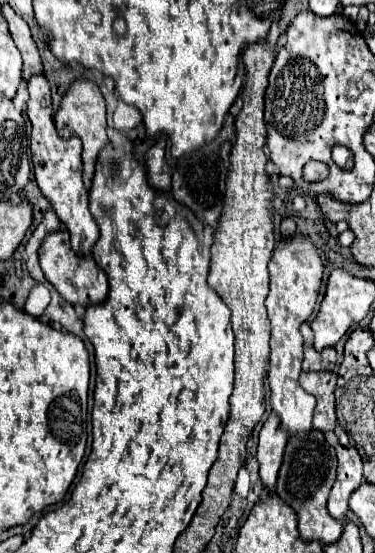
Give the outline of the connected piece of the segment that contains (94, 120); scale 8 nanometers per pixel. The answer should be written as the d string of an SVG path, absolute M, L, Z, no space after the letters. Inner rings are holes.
M77 78L67 92L63 94L63 100L59 104L59 110L55 112L55 126L57 126L57 134L61 138L69 138L69 136L79 136L83 140L83 182L87 188L91 188L91 178L93 178L93 170L95 170L95 160L99 150L109 142L107 138L107 122L105 122L105 100L99 92L99 88L85 80L85 78Z

